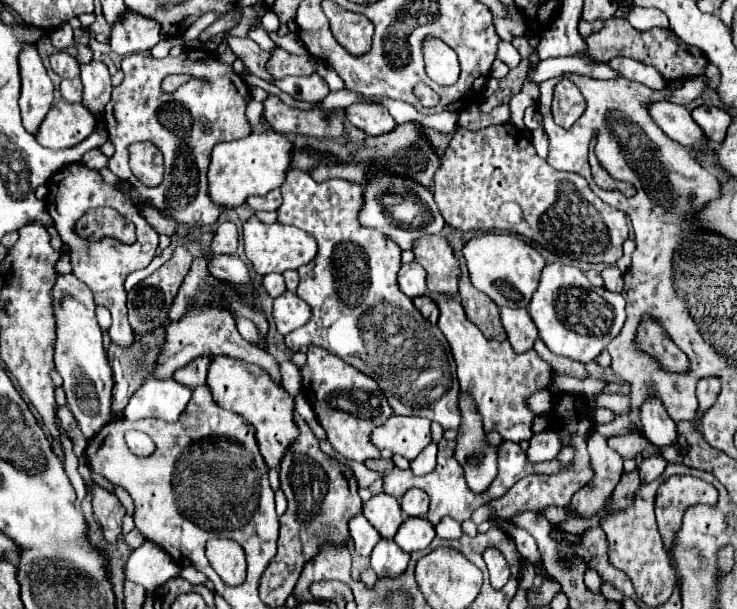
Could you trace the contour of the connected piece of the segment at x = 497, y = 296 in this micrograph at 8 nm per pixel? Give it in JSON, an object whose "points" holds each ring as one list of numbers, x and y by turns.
{"points":[[510,233,476,235,462,247,462,255,466,259,472,285,486,293,498,307,528,307,540,279,540,269,546,265,542,255,530,243]]}

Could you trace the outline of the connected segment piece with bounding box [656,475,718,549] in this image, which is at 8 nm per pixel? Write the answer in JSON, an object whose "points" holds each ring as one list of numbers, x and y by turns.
{"points":[[690,475,668,477,656,495,656,521,664,547,672,549,676,545,676,535,682,527,682,517,688,507,716,503,718,491,710,483]]}

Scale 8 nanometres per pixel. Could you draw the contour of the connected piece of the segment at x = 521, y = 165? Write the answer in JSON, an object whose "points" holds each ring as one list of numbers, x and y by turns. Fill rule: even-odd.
{"points":[[512,123,492,125,480,131,458,127,434,175,434,201,438,203,444,221,458,231,502,229,518,233,550,253,582,263,614,265,622,257,622,245,628,239,626,215,600,201,600,197,590,191,584,177,558,171,546,159,538,157,526,137,526,131,514,127],[512,205,516,207,514,213,508,211]]}

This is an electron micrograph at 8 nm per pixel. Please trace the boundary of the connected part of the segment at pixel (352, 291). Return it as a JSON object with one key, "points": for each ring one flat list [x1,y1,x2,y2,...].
{"points":[[290,169,280,191,284,203,278,209,278,223,294,225,312,235,318,243,316,257,298,269,298,297,310,305,312,315,306,325,284,337,286,347,292,351,298,351,302,345,328,349,348,365,372,377,380,385,396,415,426,417,440,423,442,429,458,429,462,421,458,407,460,387,456,381,456,365,450,353,450,345,440,329,430,321,424,321,424,317,420,317,420,311,412,305,412,299,400,291,400,247,382,233,360,227,358,211,362,207,362,185,344,179,328,179,324,183,316,183,308,171]]}

